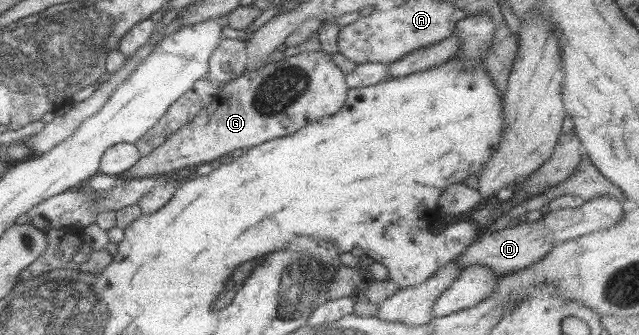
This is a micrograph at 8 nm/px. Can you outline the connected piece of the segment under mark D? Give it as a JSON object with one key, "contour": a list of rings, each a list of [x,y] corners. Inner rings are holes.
{"contour":[[[601,195],[583,201],[578,207],[542,211],[538,220],[523,222],[513,227],[505,227],[496,231],[488,231],[475,239],[464,252],[455,258],[461,269],[471,265],[485,265],[496,275],[514,273],[527,268],[541,260],[557,244],[575,239],[584,234],[592,234],[600,230],[613,228],[623,216],[623,208],[616,198]]]}

